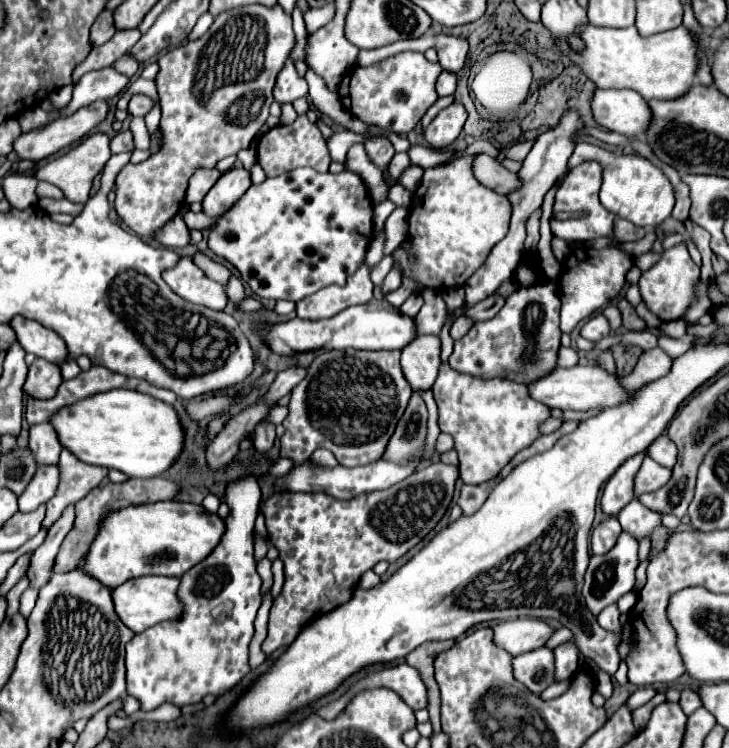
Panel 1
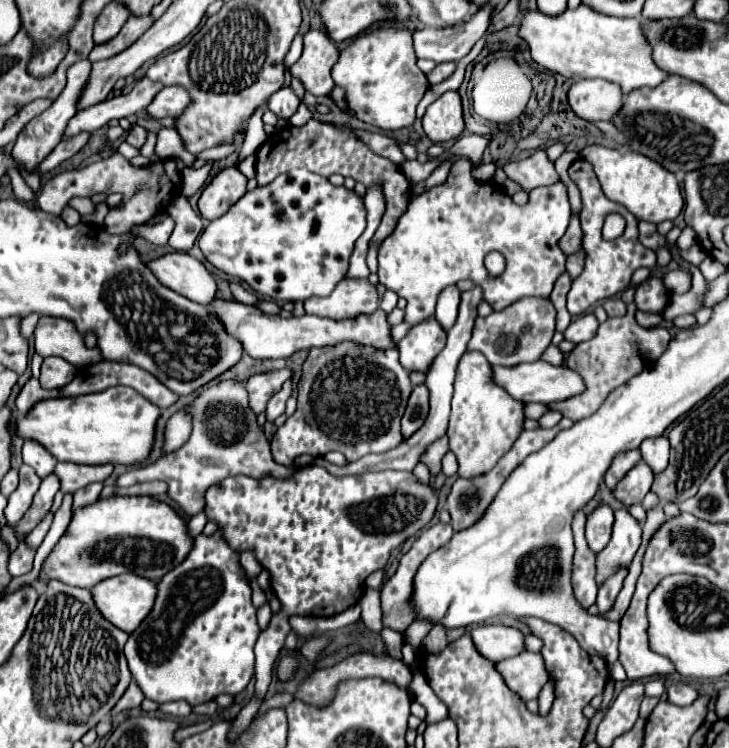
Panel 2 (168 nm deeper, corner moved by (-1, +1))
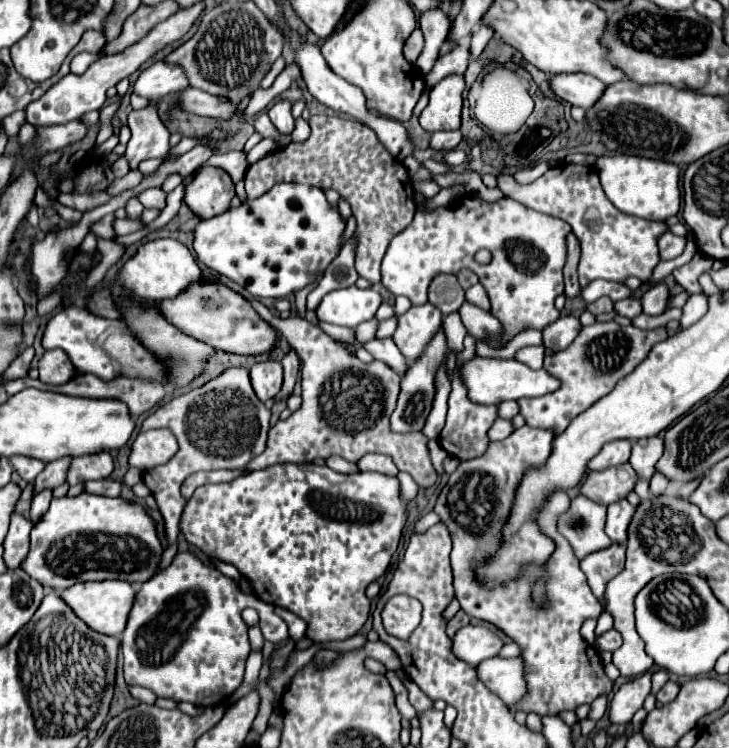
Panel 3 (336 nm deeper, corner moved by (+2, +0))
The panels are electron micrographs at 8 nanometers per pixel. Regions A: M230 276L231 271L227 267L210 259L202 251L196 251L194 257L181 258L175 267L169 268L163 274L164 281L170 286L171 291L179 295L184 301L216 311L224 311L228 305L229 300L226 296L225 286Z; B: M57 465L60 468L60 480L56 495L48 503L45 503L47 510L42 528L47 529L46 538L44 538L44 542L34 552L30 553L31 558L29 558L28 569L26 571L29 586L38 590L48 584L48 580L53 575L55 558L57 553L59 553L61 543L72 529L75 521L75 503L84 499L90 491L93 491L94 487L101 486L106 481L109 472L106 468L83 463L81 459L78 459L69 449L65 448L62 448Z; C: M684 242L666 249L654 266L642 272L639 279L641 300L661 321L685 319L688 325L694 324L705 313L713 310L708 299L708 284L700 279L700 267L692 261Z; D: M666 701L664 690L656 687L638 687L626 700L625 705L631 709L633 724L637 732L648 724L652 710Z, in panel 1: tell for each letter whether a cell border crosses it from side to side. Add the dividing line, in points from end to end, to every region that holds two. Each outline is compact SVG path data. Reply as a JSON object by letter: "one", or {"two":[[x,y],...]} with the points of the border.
{"A":{"two":[[191,257],[208,276],[225,285]]},"B":{"two":[[74,505],[70,504],[48,529]]},"C":{"two":[[701,280],[697,283],[697,299],[681,318]]},"D":{"two":[[658,690],[645,703],[631,711]]}}

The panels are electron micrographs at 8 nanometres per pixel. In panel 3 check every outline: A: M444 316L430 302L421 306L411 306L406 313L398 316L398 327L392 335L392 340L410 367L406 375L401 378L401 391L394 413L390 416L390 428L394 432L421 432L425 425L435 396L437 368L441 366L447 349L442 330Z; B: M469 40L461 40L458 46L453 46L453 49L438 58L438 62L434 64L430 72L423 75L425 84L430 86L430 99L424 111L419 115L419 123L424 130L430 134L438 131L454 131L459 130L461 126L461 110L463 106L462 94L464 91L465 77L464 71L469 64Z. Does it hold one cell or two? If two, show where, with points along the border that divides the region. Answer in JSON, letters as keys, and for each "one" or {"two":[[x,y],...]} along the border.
{"A":{"two":[[441,328],[429,341],[421,356],[410,364]]},"B":{"two":[[462,75],[448,74],[431,88]]}}

